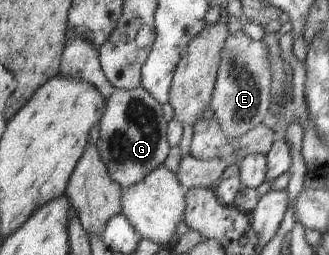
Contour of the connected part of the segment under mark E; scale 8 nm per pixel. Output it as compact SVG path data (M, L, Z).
M242 30L228 34L221 51L219 68L208 107L214 111L213 117L218 120L220 129L227 138L244 135L262 124L266 114L270 113L273 64L263 41L253 40Z

